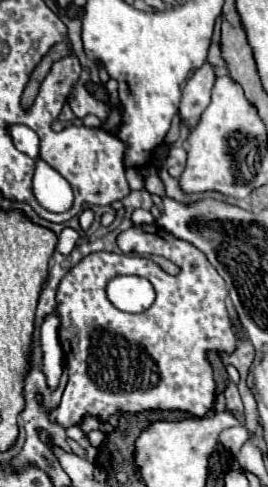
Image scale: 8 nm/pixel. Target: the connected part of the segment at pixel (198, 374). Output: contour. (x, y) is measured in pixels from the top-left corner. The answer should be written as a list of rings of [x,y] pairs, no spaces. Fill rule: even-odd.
[[[179,238],[179,274],[177,276],[171,276],[167,274],[159,264],[155,264],[151,258],[147,256],[139,256],[139,254],[111,254],[111,252],[95,252],[95,254],[89,254],[85,256],[75,268],[71,268],[67,272],[67,278],[61,282],[59,286],[59,306],[57,306],[57,314],[59,314],[59,342],[63,346],[63,352],[65,352],[65,358],[67,358],[67,372],[69,372],[69,380],[67,380],[67,386],[63,390],[63,396],[61,396],[61,402],[57,408],[49,410],[49,422],[53,424],[59,424],[63,426],[65,430],[71,428],[71,426],[77,426],[83,422],[83,418],[89,414],[89,416],[95,416],[95,418],[101,418],[101,420],[109,420],[113,414],[123,414],[123,412],[145,412],[145,410],[185,410],[193,416],[207,416],[211,410],[213,410],[213,404],[215,404],[215,380],[213,380],[213,368],[209,364],[209,358],[207,354],[213,350],[217,354],[231,354],[235,352],[237,348],[237,336],[233,332],[233,326],[231,326],[231,320],[229,320],[229,314],[227,314],[227,306],[225,306],[225,300],[227,300],[227,286],[225,286],[225,280],[215,272],[215,268],[211,268],[211,264],[207,262],[207,258],[189,242],[181,240]],[[119,275],[137,275],[143,278],[147,278],[153,288],[155,288],[155,302],[151,304],[151,308],[147,308],[145,312],[141,314],[129,314],[129,312],[121,312],[119,308],[115,308],[109,300],[107,300],[107,294],[105,294],[105,284]]]

